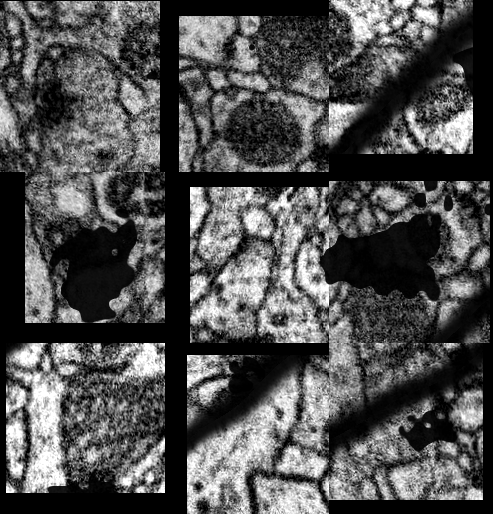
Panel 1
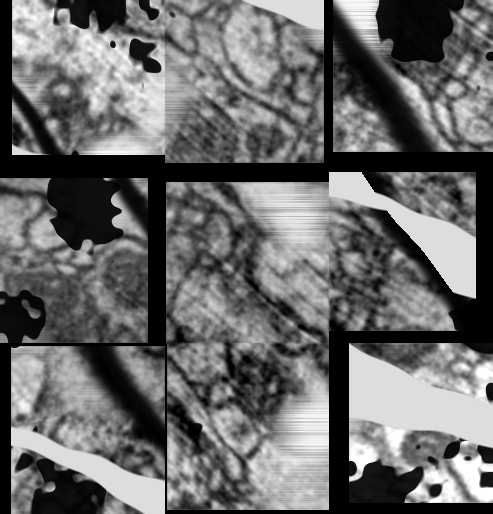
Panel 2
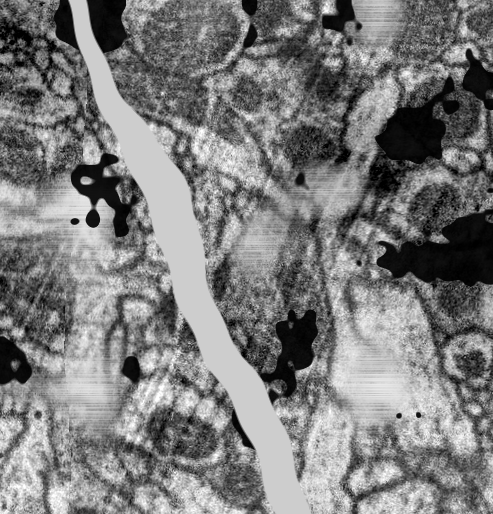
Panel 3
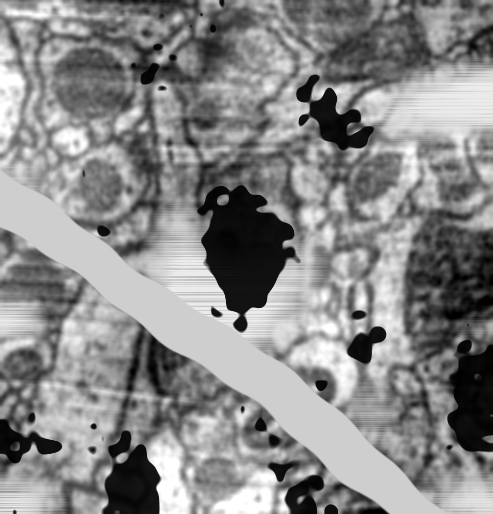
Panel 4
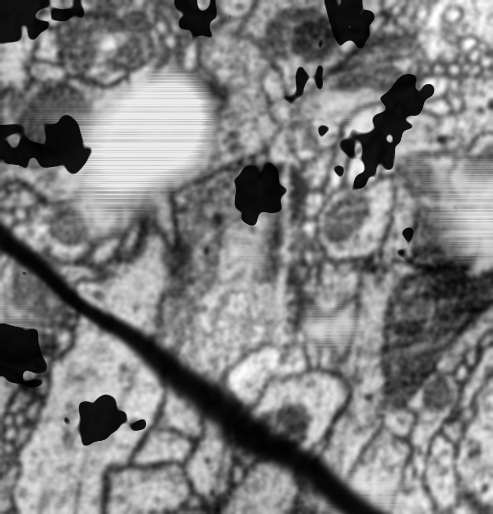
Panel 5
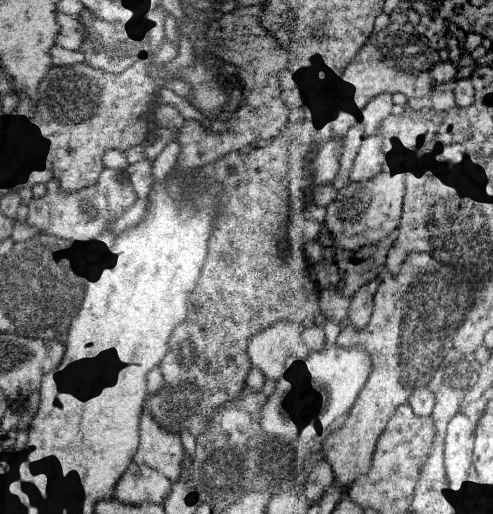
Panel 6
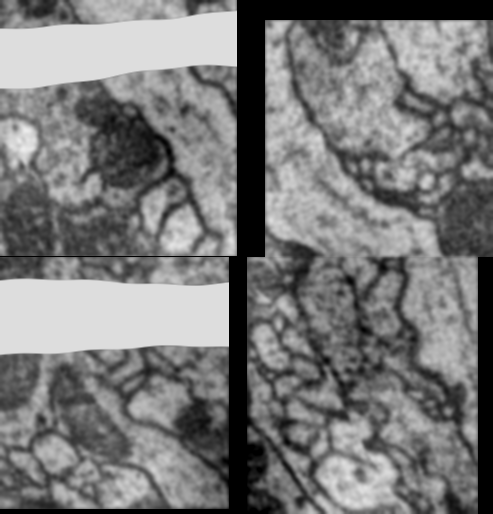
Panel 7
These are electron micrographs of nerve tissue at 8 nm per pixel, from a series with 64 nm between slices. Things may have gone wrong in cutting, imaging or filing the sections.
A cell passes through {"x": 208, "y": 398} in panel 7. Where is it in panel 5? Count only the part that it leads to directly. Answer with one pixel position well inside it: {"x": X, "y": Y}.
{"x": 250, "y": 376}

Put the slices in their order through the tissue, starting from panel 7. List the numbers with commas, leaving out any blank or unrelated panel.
7, 2, 6, 5, 1, 4, 3

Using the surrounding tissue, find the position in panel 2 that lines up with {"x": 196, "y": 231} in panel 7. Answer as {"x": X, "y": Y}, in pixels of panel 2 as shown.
{"x": 40, "y": 219}

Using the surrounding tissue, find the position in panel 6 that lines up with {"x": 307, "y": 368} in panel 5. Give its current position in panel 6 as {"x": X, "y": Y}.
{"x": 325, "y": 345}

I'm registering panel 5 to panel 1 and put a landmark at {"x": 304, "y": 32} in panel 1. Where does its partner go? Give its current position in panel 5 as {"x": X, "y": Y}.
{"x": 105, "y": 16}

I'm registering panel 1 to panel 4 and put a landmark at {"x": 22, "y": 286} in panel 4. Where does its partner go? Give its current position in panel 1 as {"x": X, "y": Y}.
{"x": 379, "y": 310}

